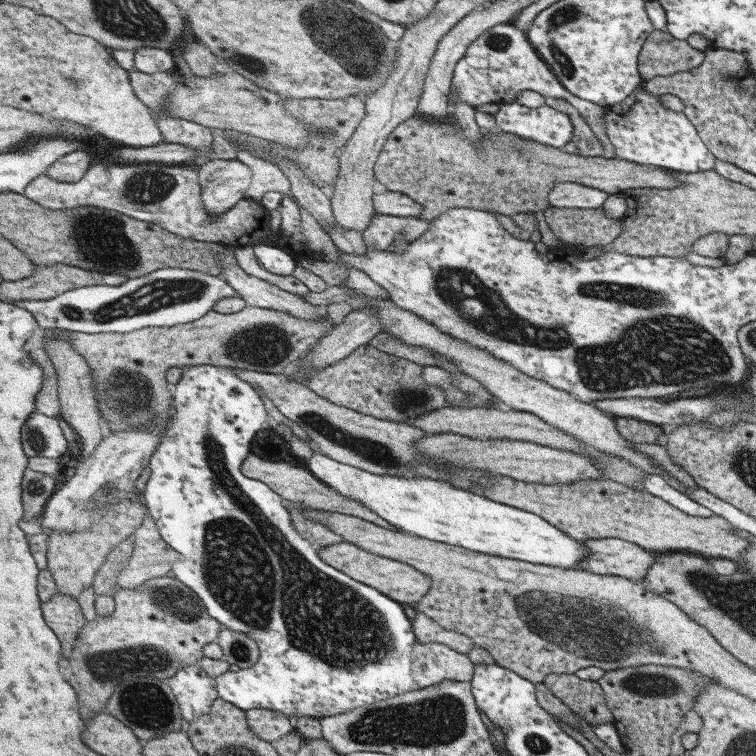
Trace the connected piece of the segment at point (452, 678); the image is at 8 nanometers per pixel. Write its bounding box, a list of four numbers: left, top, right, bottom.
[411,642,473,690]

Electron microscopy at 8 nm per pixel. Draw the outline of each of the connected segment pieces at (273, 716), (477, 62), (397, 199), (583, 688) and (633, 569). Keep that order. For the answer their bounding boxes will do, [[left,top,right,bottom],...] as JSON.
[[247,708,291,744],[451,24,615,160],[373,192,423,218],[541,674,613,728],[579,538,655,582]]

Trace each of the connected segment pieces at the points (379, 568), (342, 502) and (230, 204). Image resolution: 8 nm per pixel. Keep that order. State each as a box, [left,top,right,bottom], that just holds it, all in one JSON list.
[[319,542,433,606],[241,456,401,532],[199,160,253,218]]

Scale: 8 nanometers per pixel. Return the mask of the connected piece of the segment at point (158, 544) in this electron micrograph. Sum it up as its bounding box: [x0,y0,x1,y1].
[119,516,183,588]

